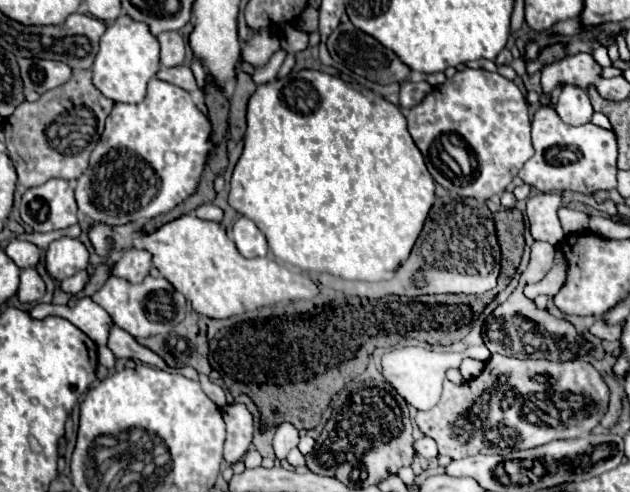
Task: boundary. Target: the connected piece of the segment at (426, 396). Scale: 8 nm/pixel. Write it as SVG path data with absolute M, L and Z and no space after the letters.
M402 348L388 352L382 358L382 368L384 368L384 378L396 388L396 392L416 410L430 410L434 404L440 400L442 394L442 382L444 374L450 366L460 364L460 354L442 354L442 352L432 352L424 348Z

